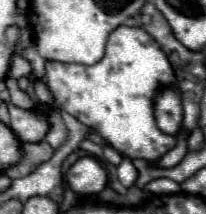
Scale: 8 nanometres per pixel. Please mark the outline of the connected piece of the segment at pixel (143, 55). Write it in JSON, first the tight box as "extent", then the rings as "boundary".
{"extent":[46,26,176,160],"boundary":[[[118,26],[108,38],[108,48],[98,64],[46,62],[46,86],[60,108],[66,108],[76,120],[94,128],[110,146],[128,158],[156,160],[174,148],[176,140],[162,134],[154,120],[152,96],[160,84],[172,84],[172,66],[168,58],[140,28]]]}

